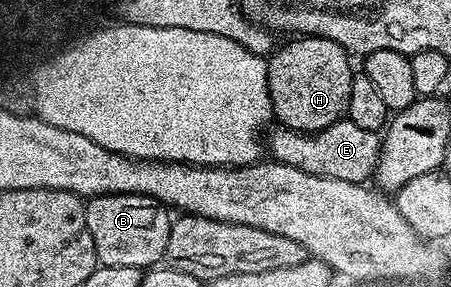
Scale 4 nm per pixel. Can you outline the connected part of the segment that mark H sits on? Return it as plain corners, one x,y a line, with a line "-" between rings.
302,35
287,41
287,45
279,44
266,61
268,91
277,124
298,133
315,133
343,120
350,107
355,74
350,69
351,54
327,37

